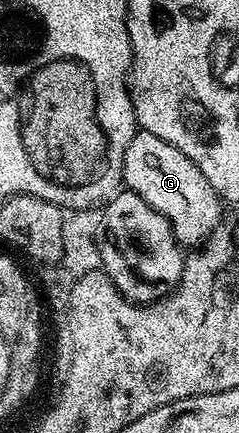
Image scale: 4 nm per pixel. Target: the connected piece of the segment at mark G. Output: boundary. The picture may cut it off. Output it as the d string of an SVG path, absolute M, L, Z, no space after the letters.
M147 130L136 132L133 140L129 140L129 148L125 148L122 185L141 196L149 208L155 208L161 216L165 216L180 247L198 247L220 225L221 199L201 168L197 168L185 152L173 148L173 144L165 144L161 136L153 136Z

